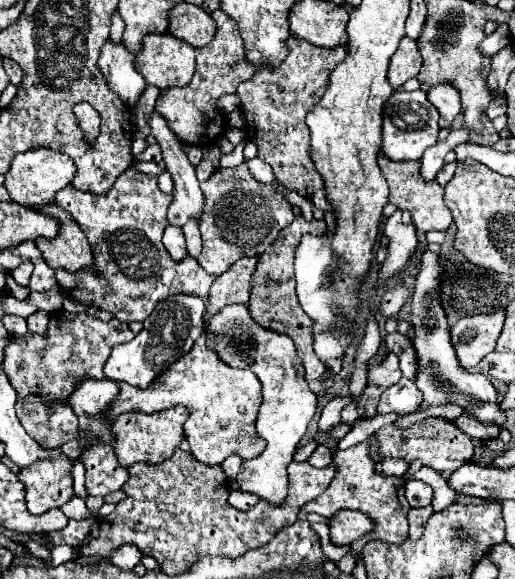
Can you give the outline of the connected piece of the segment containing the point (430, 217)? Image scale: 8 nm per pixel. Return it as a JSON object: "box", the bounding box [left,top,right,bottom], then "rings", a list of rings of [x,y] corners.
{"box":[378,155,452,231],"rings":[[[380,155],[378,159],[380,167],[384,167],[384,177],[390,185],[390,203],[394,203],[396,207],[400,209],[406,209],[412,213],[412,221],[414,221],[414,227],[420,229],[420,231],[446,231],[452,223],[452,213],[450,209],[444,205],[442,201],[442,195],[444,195],[444,189],[436,183],[436,181],[430,181],[426,183],[422,177],[420,177],[420,161],[404,161],[404,163],[396,163],[396,161],[390,161],[388,157]]]}

